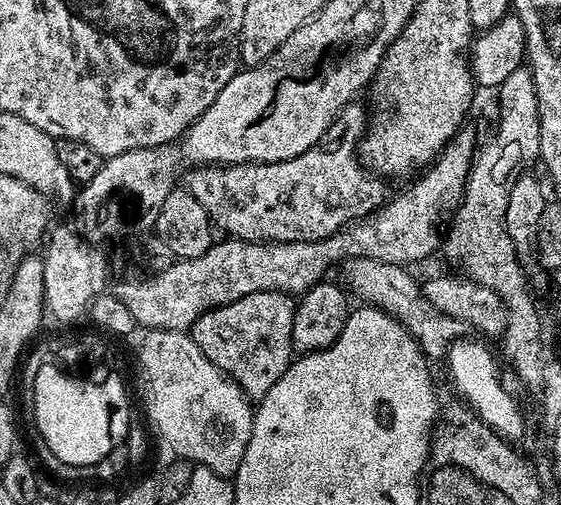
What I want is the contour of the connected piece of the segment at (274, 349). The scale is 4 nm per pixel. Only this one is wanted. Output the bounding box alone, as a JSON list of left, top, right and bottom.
[190,291,295,400]

